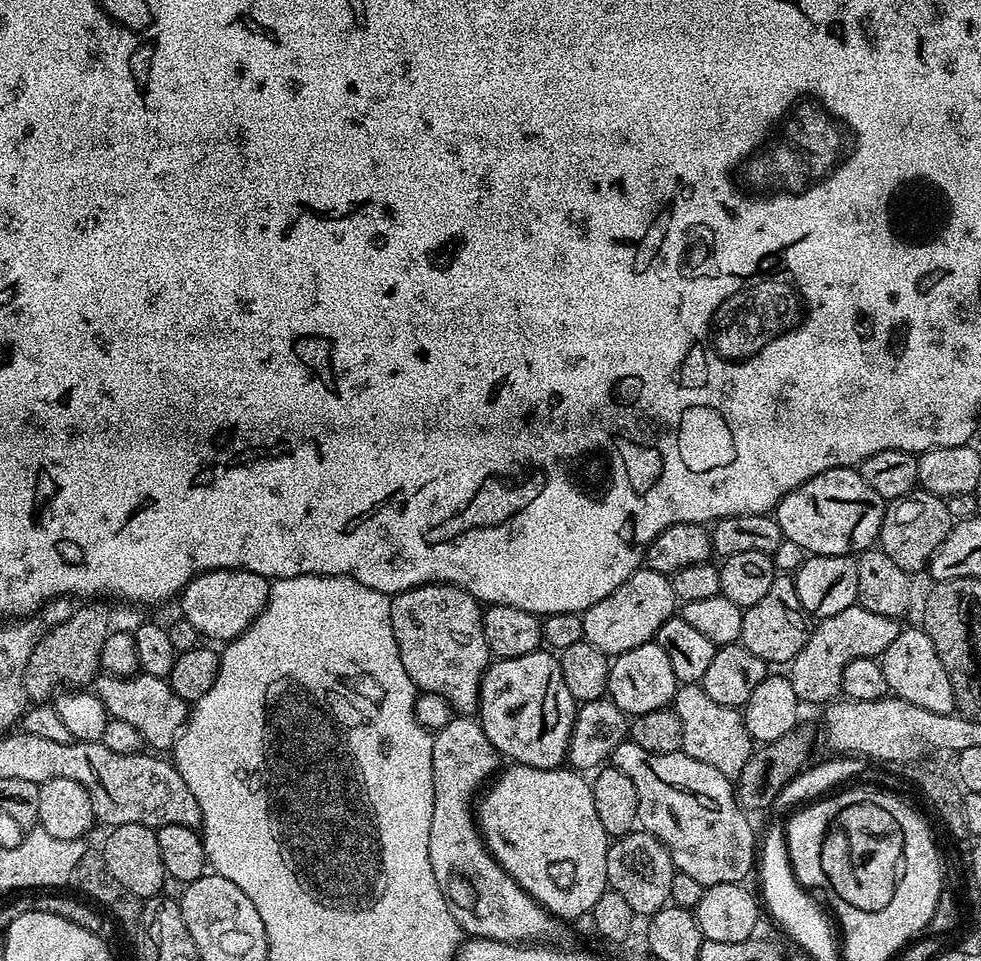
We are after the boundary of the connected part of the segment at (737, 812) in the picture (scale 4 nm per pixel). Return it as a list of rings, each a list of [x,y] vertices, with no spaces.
[[[631,742],[619,744],[614,749],[610,757],[610,764],[611,767],[622,770],[622,774],[626,774],[626,778],[630,778],[630,782],[634,782],[634,790],[638,790],[639,827],[645,832],[654,834],[670,850],[675,871],[690,874],[690,878],[695,878],[699,884],[705,886],[709,884],[739,884],[747,881],[748,871],[751,868],[753,871],[754,861],[758,856],[758,836],[752,833],[752,824],[748,821],[749,813],[741,808],[740,802],[736,798],[733,781],[729,777],[718,774],[718,770],[714,770],[714,766],[706,766],[706,762],[698,762],[694,758],[685,756],[683,751],[674,754],[650,754],[650,750],[642,750],[642,746]]]

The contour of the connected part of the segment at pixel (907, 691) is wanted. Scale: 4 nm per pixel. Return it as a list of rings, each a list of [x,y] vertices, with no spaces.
[[[905,627],[901,630],[898,638],[886,646],[879,661],[882,674],[886,674],[889,693],[893,697],[914,706],[922,706],[922,710],[930,710],[934,714],[952,714],[957,711],[958,697],[946,674],[946,666],[942,666],[942,658],[938,658],[938,650],[934,650],[934,642],[923,627]]]

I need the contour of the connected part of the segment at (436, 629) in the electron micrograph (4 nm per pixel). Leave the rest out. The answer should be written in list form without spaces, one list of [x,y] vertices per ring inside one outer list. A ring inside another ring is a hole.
[[[423,584],[417,588],[411,588],[405,592],[397,592],[391,597],[390,622],[394,626],[394,636],[398,642],[398,650],[402,658],[402,666],[406,674],[416,683],[417,689],[421,693],[433,692],[436,696],[441,696],[456,714],[472,714],[480,707],[480,680],[484,677],[484,671],[488,669],[490,661],[493,659],[492,651],[488,649],[486,634],[484,633],[484,614],[481,601],[475,600],[464,588],[459,588],[456,584]]]

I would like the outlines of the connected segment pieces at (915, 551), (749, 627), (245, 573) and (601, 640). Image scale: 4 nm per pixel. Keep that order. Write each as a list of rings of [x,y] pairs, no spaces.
[[[913,490],[898,500],[891,501],[884,509],[880,527],[879,547],[890,554],[910,574],[917,574],[929,567],[932,556],[950,534],[954,521],[948,501],[932,492]]]
[[[780,574],[762,599],[744,609],[739,643],[769,666],[787,665],[800,653],[802,646],[806,646],[809,631],[810,617],[798,598],[795,579],[791,575]]]
[[[216,568],[212,572],[202,572],[199,576],[195,576],[184,588],[178,603],[184,611],[181,612],[183,619],[188,620],[190,626],[194,626],[194,630],[200,632],[201,637],[208,639],[209,636],[212,640],[227,642],[236,636],[241,636],[255,622],[258,614],[266,606],[269,587],[269,577],[259,576],[245,568]]]
[[[641,566],[636,569],[618,590],[606,594],[594,606],[590,606],[583,612],[584,639],[589,644],[598,646],[609,656],[615,658],[626,650],[634,650],[634,646],[653,643],[656,632],[671,616],[677,615],[678,601],[672,581],[665,573],[655,572],[653,568]]]

